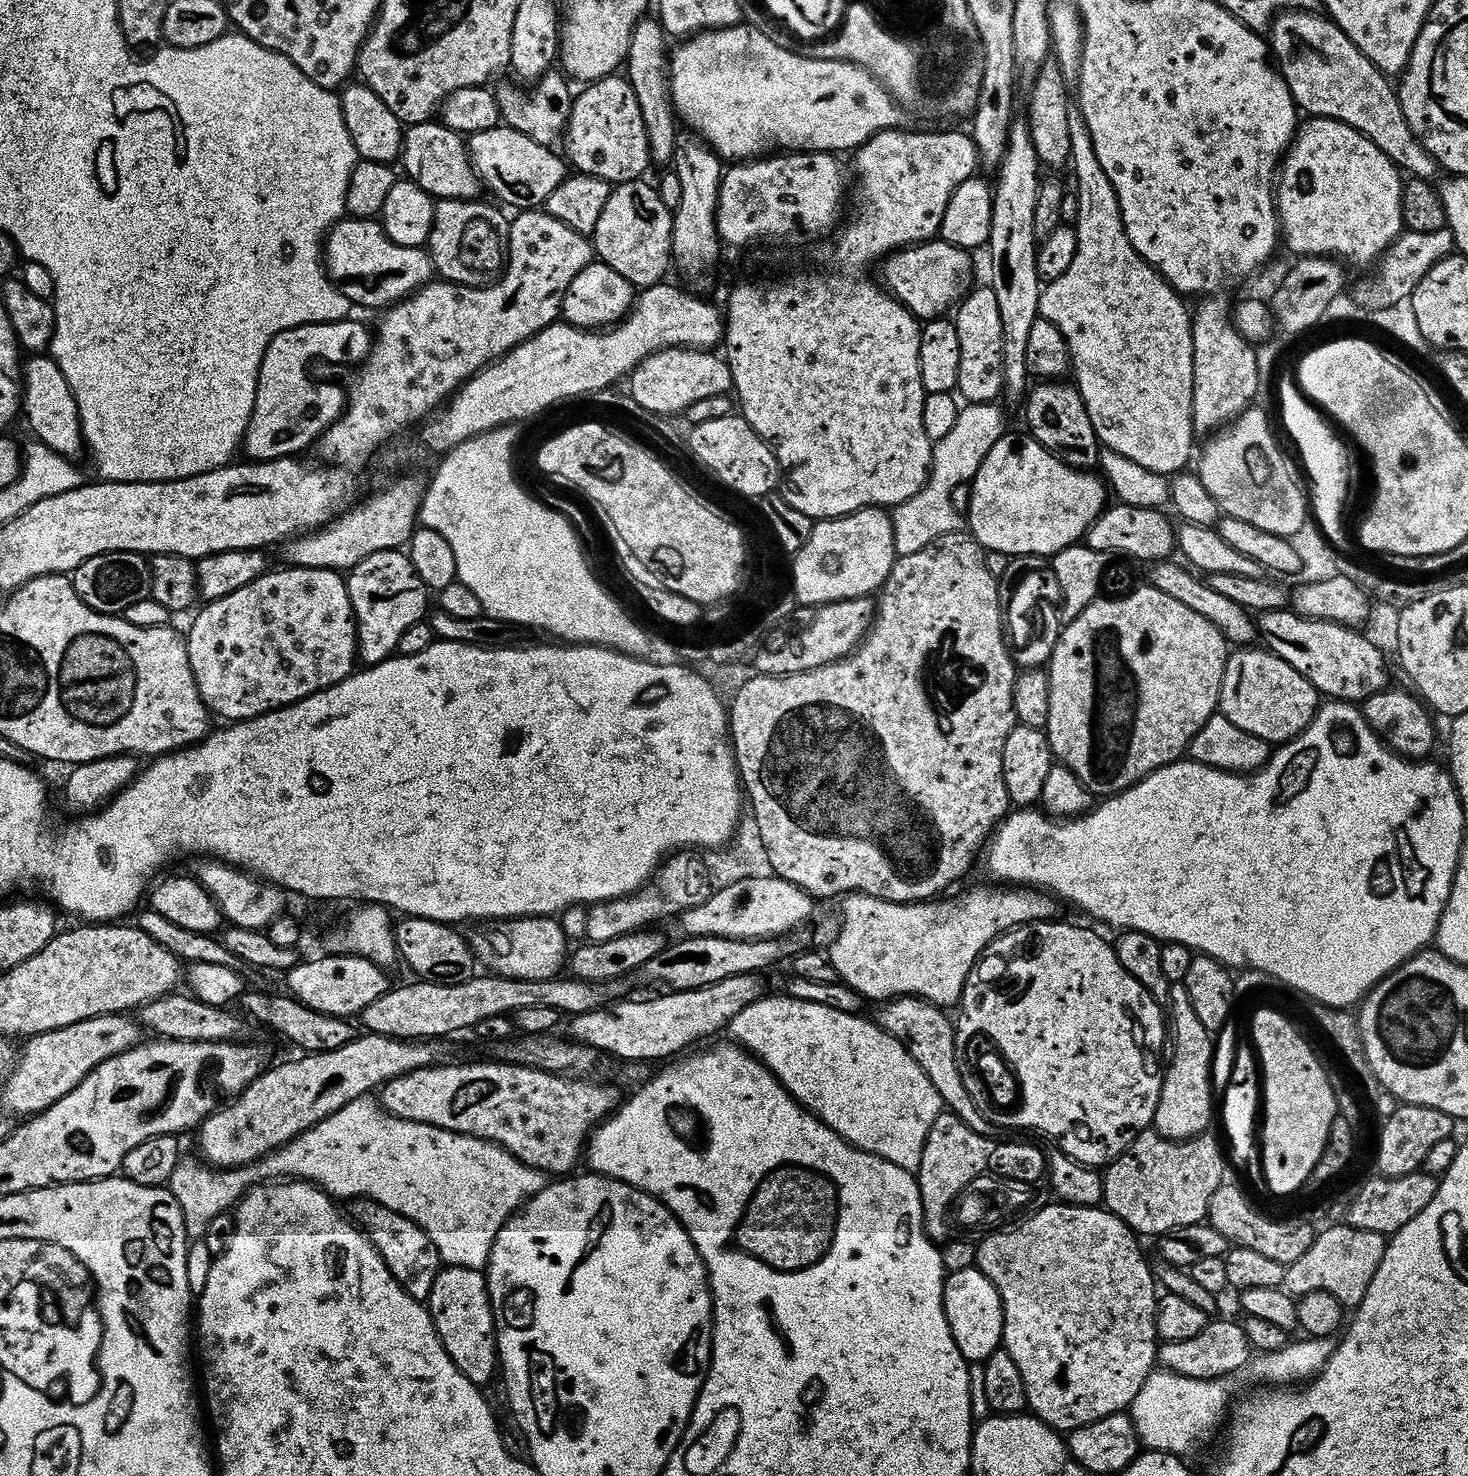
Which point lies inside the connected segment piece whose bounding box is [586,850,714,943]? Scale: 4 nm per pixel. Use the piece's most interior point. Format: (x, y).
(682, 882)

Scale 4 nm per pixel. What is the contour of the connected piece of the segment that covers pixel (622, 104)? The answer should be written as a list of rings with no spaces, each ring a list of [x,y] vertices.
[[[613,74],[585,83],[581,88],[584,89],[575,93],[572,113],[568,115],[568,125],[565,126],[562,137],[562,152],[567,163],[577,173],[597,176],[613,186],[641,179],[645,175],[644,171],[650,168],[650,153],[646,122],[642,122],[642,110],[638,110],[638,98],[634,98],[630,82],[623,75]]]

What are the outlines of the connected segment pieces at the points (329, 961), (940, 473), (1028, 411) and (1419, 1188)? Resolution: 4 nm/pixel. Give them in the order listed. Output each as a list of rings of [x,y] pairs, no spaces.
[[[327,955],[320,956],[317,960],[301,959],[292,968],[287,969],[287,991],[306,1006],[310,1006],[322,1014],[356,1018],[359,1017],[363,1008],[370,1006],[370,1002],[374,1002],[374,998],[382,998],[382,994],[388,991],[389,973],[385,969],[379,968],[374,962],[361,956]]]
[[[999,403],[970,404],[961,407],[954,427],[941,440],[932,445],[932,468],[928,472],[928,480],[914,494],[914,498],[906,498],[906,502],[895,505],[891,509],[892,529],[894,530],[894,546],[897,556],[909,556],[914,550],[922,550],[922,546],[930,546],[934,538],[942,538],[942,534],[959,532],[965,527],[966,520],[956,509],[952,501],[952,491],[959,484],[967,485],[975,476],[978,466],[982,466],[982,458],[990,454],[990,446],[998,442],[1006,431],[1004,412]]]
[[[1036,382],[1031,385],[1022,404],[1024,420],[1028,423],[1027,431],[1043,448],[1056,453],[1070,467],[1095,469],[1102,445],[1094,434],[1094,426],[1090,426],[1090,414],[1086,414],[1086,406],[1075,383],[1060,383],[1064,382]]]
[[[1421,1170],[1402,1174],[1401,1176],[1382,1176],[1372,1174],[1357,1191],[1355,1190],[1346,1217],[1347,1224],[1358,1230],[1374,1230],[1378,1234],[1387,1237],[1393,1232],[1402,1230],[1410,1218],[1422,1214],[1434,1198],[1436,1193],[1437,1177]]]

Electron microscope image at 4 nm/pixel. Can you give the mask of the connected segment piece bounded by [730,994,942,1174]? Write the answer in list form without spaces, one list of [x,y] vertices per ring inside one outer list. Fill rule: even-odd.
[[[765,994],[759,1000],[750,1002],[750,1006],[746,1006],[746,1010],[738,1010],[736,1019],[730,1025],[731,1039],[739,1044],[741,1048],[752,1053],[756,1059],[762,1061],[770,1071],[776,1075],[778,1082],[782,1082],[784,1089],[798,1101],[802,1107],[818,1117],[826,1126],[830,1126],[830,1130],[837,1132],[847,1144],[854,1145],[855,1148],[866,1150],[875,1156],[886,1158],[890,1162],[894,1162],[894,1166],[902,1166],[902,1170],[910,1173],[916,1173],[922,1162],[922,1146],[926,1134],[930,1134],[930,1126],[934,1126],[934,1118],[938,1118],[938,1114],[942,1110],[940,1103],[940,1095],[938,1090],[934,1090],[934,1082],[930,1082],[930,1078],[926,1078],[926,1070],[922,1070],[922,1066],[918,1066],[918,1062],[914,1062],[914,1058],[910,1058],[910,1054],[906,1050],[906,1046],[902,1046],[902,1042],[898,1042],[898,1038],[894,1038],[886,1030],[882,1030],[875,1019],[868,1018],[863,1020],[863,1015],[842,1010],[834,1010],[825,1004],[818,1002],[806,1002],[799,1000],[796,996],[781,994],[781,996],[771,996]]]

